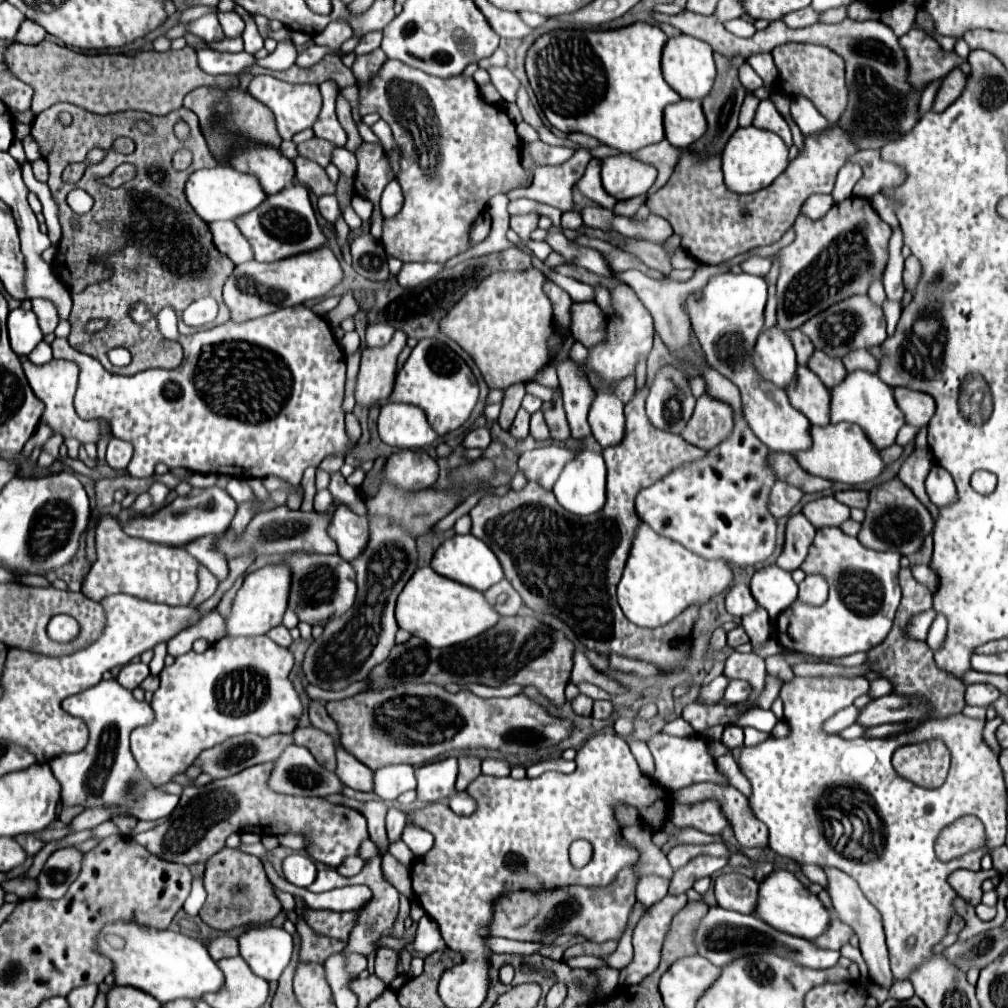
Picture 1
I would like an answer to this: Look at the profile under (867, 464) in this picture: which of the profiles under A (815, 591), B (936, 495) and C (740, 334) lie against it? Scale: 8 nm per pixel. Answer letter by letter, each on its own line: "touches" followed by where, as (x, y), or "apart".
A: apart
B: apart
C: touches (810, 444)

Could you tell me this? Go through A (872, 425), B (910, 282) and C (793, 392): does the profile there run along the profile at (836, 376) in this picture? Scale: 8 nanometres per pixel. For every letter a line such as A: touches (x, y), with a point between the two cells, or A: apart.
A: touches (840, 382)
B: apart
C: touches (818, 377)

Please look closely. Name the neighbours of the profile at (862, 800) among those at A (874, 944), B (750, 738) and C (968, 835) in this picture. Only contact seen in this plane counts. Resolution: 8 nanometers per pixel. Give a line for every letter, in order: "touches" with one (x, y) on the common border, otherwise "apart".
A: touches (873, 906)
B: touches (757, 743)
C: touches (968, 852)

